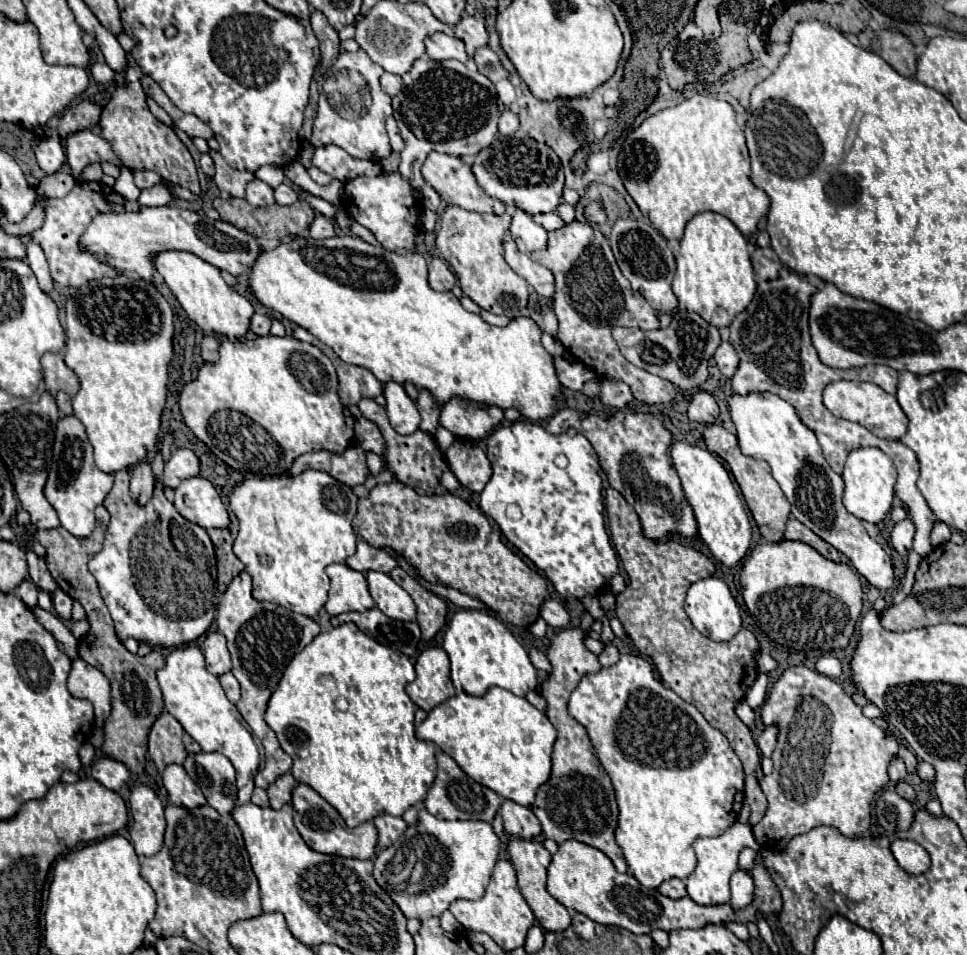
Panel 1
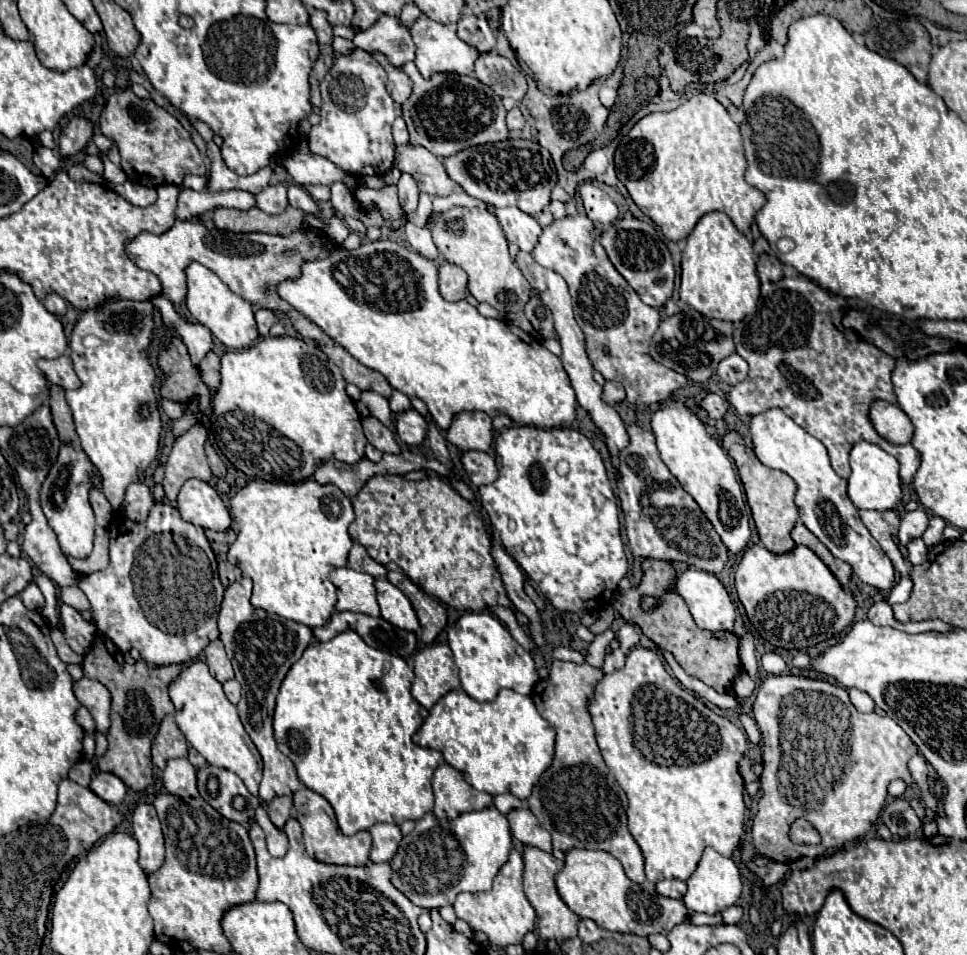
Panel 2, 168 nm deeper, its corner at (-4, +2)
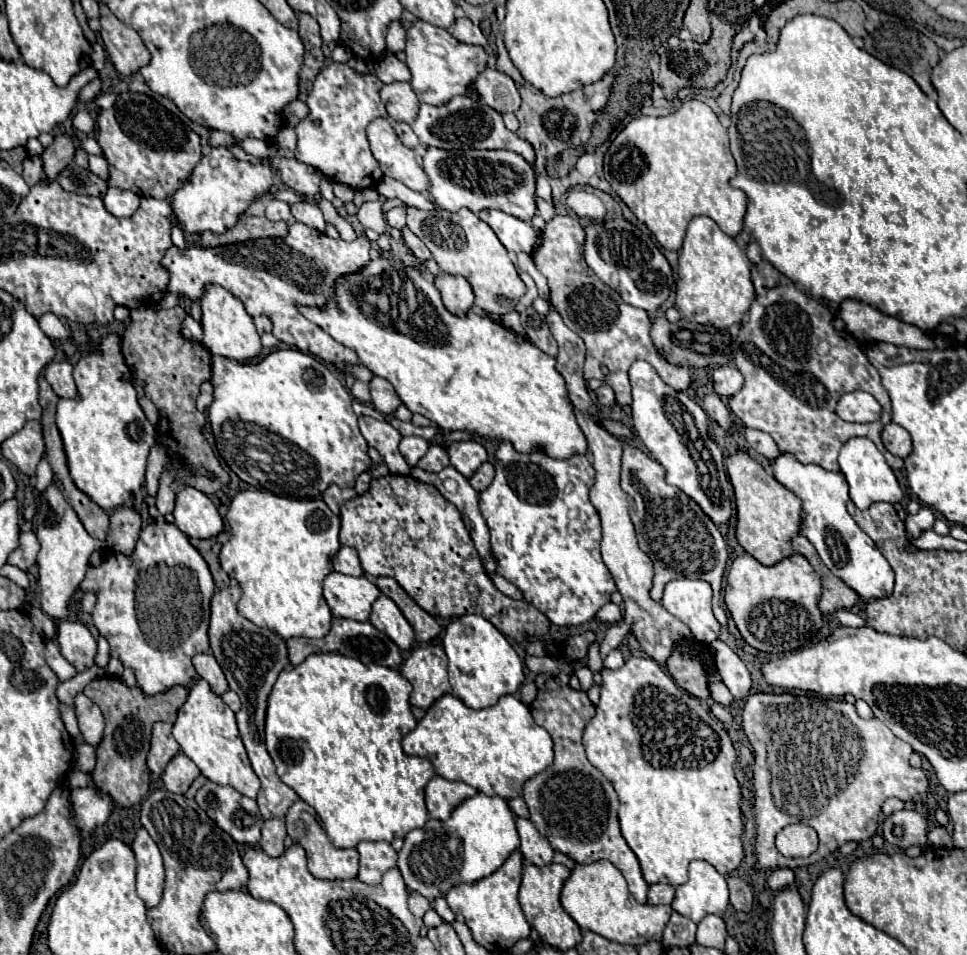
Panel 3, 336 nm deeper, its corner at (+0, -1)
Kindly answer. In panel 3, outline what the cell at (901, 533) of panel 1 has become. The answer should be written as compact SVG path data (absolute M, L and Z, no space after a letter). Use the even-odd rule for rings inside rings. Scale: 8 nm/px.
M922 507L916 515L908 515L906 517L906 533L908 537L918 537L920 533L928 531L934 527L934 521L936 521L936 515L930 507Z

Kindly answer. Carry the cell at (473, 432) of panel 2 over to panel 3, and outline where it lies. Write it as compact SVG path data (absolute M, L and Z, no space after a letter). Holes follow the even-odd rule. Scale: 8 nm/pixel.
M456 441L448 447L448 455L452 467L458 469L468 479L488 459L486 449L476 441Z

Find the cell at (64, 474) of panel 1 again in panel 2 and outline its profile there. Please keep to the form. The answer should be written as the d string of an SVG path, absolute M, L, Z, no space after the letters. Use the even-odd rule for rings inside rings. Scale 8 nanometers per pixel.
M62 446L56 464L50 468L42 490L40 490L40 504L48 518L48 524L58 536L60 548L64 554L86 558L92 552L94 542L94 512L88 502L92 486L100 488L100 474L96 474L96 466L92 466L92 460L80 446Z

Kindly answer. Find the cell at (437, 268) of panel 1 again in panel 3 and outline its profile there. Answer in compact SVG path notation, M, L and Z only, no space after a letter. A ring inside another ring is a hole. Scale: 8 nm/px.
M460 275L436 277L436 287L442 293L446 309L458 317L464 317L474 305L474 291L470 283Z

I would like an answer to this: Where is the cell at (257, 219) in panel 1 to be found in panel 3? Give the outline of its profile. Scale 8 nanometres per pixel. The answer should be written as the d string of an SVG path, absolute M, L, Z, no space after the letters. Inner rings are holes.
M242 215L238 223L228 229L222 235L206 231L200 237L202 247L220 247L220 245L230 245L238 241L248 241L248 239L258 239L258 237L284 237L288 233L288 225L284 221L272 223L266 217L250 217Z

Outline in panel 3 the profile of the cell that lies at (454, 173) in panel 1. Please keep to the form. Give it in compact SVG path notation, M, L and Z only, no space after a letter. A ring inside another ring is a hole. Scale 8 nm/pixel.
M378 117L368 125L368 143L386 177L402 181L412 191L428 189L428 177L416 151L404 147L388 117Z

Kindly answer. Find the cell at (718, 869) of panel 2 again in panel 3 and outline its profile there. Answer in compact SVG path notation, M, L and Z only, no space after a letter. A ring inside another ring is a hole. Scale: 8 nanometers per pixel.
M692 861L688 865L688 877L690 877L688 883L676 887L676 897L670 903L670 907L676 913L692 919L694 923L700 923L710 913L712 915L722 915L726 911L726 907L728 907L728 885L726 885L726 877L722 873L718 873L706 861Z

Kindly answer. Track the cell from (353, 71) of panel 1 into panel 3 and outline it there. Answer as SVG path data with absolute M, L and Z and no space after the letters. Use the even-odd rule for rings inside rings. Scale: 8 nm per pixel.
M344 63L326 65L306 97L310 113L294 127L298 137L294 151L296 161L310 165L334 183L344 183L352 189L378 185L382 171L368 147L366 125L372 119L386 115L386 107L378 95L382 85L384 83L376 75L360 75Z

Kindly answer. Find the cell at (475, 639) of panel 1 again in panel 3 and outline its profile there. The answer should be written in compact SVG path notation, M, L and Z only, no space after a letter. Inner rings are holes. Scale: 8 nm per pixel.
M462 615L448 625L444 635L448 675L456 697L470 709L496 705L502 695L516 695L524 681L524 665L506 637L480 615Z

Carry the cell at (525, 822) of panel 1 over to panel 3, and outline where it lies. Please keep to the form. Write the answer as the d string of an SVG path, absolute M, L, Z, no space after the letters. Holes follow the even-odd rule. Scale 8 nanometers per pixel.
M516 819L516 827L518 827L518 835L520 835L520 851L526 857L528 863L532 865L550 865L552 857L554 857L554 849L548 843L548 839L544 835L538 833L538 829L532 825L532 821L528 819Z

